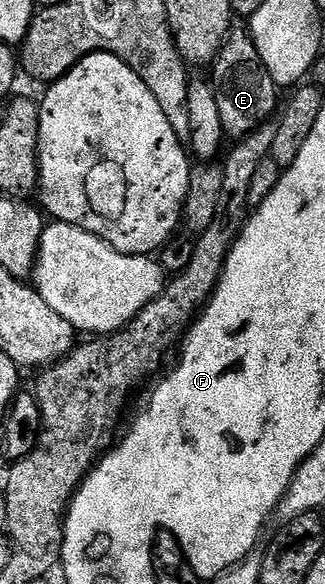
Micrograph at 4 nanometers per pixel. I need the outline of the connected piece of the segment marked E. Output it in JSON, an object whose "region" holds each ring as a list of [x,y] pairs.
{"region":[[[232,26],[230,35],[215,58],[213,70],[213,86],[224,136],[231,138],[232,135],[232,140],[241,140],[276,114],[280,106],[280,88],[276,87],[273,77],[269,77],[269,69],[265,69],[265,61],[261,61],[261,53],[257,53],[257,45],[246,26]]]}

